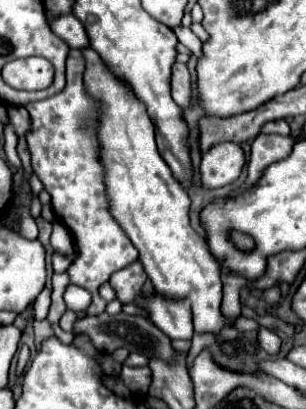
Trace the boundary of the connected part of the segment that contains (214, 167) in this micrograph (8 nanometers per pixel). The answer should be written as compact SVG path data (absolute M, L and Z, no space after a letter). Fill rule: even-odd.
M219 143L201 159L201 185L205 189L225 187L241 175L243 165L245 155L237 143Z

